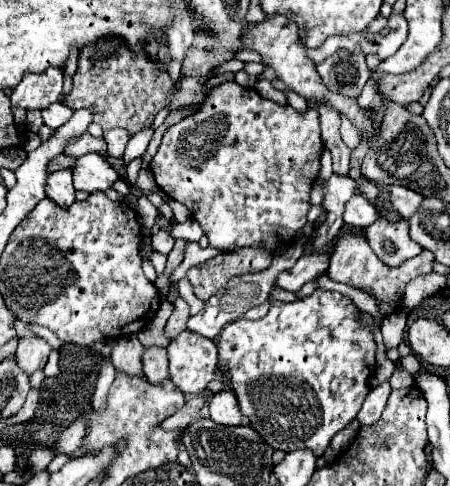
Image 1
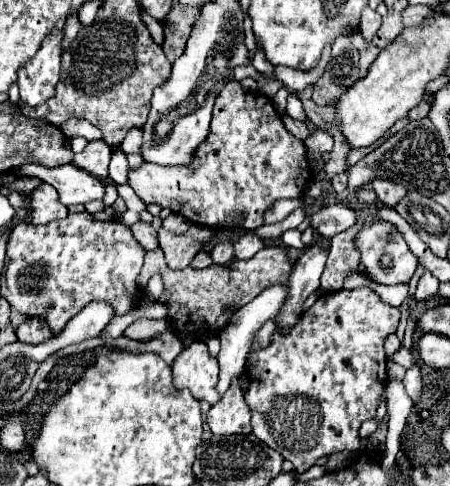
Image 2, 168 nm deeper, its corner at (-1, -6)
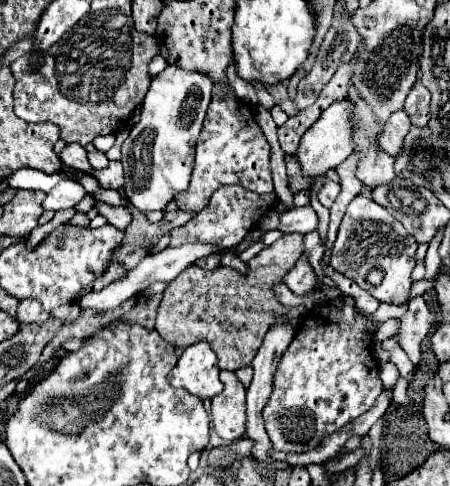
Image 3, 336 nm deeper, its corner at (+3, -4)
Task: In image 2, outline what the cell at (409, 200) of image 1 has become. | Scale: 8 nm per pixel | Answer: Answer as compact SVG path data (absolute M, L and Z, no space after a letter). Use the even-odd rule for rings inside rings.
M376 178L374 182L372 182L372 188L374 188L374 192L378 194L378 200L384 204L384 206L388 206L388 208L394 208L402 198L406 198L406 188L404 186L398 186L396 182L392 182L392 180L380 180L380 178Z

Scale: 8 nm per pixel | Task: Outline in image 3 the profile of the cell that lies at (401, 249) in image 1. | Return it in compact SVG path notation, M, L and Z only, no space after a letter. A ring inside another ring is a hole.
M356 196L342 218L338 238L332 248L330 266L370 292L378 302L400 306L410 296L410 274L416 266L418 242L390 212L366 196Z

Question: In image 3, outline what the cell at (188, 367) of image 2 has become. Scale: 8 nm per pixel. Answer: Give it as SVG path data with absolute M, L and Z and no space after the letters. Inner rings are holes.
M196 342L194 346L188 346L182 352L168 380L172 386L184 388L194 396L200 396L202 400L206 400L222 392L222 382L218 378L218 372L220 372L218 358L210 348L210 344Z

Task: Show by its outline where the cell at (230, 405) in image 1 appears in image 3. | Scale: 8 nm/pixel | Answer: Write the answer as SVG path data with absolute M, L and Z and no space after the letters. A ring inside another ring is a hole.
M222 370L224 390L212 398L214 430L224 440L238 440L246 434L246 388L234 372Z

